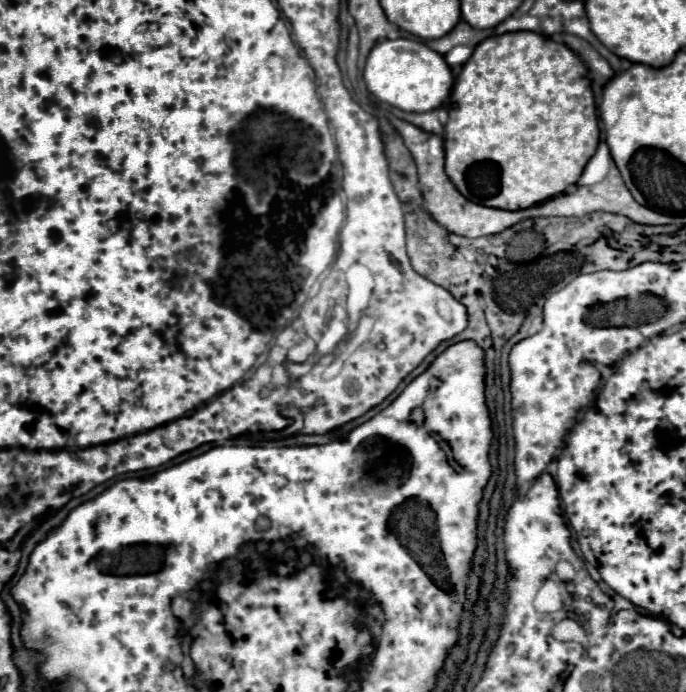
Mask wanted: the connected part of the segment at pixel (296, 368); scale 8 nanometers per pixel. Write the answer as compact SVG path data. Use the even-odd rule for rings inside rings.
M287 362L285 368L287 368L286 379L288 378L287 374L289 374L291 380L299 380L301 376L305 376L305 374L313 368L313 364L311 364L311 362L305 362L305 364L289 364L289 362Z

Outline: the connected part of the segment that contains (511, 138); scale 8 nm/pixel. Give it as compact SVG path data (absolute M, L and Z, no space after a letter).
M507 32L483 40L463 66L449 100L445 172L471 202L521 210L575 184L599 144L599 120L587 68L565 44L535 32Z

